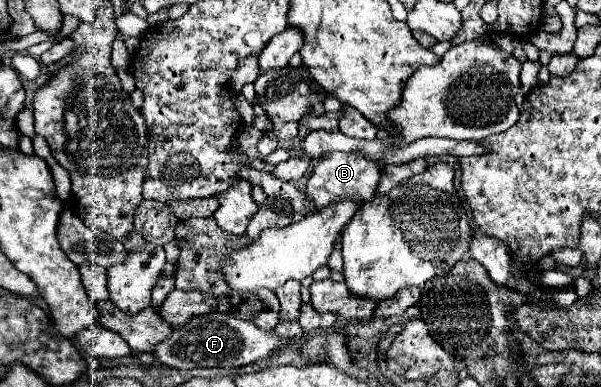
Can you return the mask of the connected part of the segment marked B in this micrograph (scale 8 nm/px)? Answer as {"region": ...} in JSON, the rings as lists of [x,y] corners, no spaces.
{"region":[[[326,152],[312,170],[312,176],[306,184],[306,192],[314,198],[316,208],[324,208],[340,198],[358,198],[360,202],[370,200],[376,194],[380,180],[380,168],[364,152]]]}

